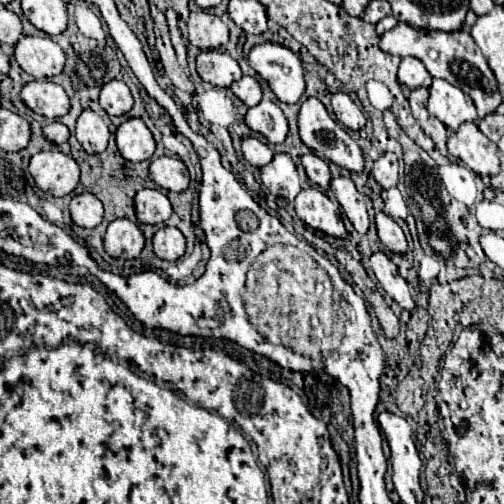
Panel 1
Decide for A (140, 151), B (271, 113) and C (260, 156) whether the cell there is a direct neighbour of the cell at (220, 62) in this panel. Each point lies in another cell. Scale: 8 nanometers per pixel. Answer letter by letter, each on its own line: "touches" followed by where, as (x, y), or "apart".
A: apart
B: apart
C: apart

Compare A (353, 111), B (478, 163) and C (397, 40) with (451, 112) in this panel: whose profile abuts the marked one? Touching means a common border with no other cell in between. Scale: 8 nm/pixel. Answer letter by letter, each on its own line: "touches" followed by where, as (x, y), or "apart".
A: apart
B: touches (462, 123)
C: touches (462, 92)

